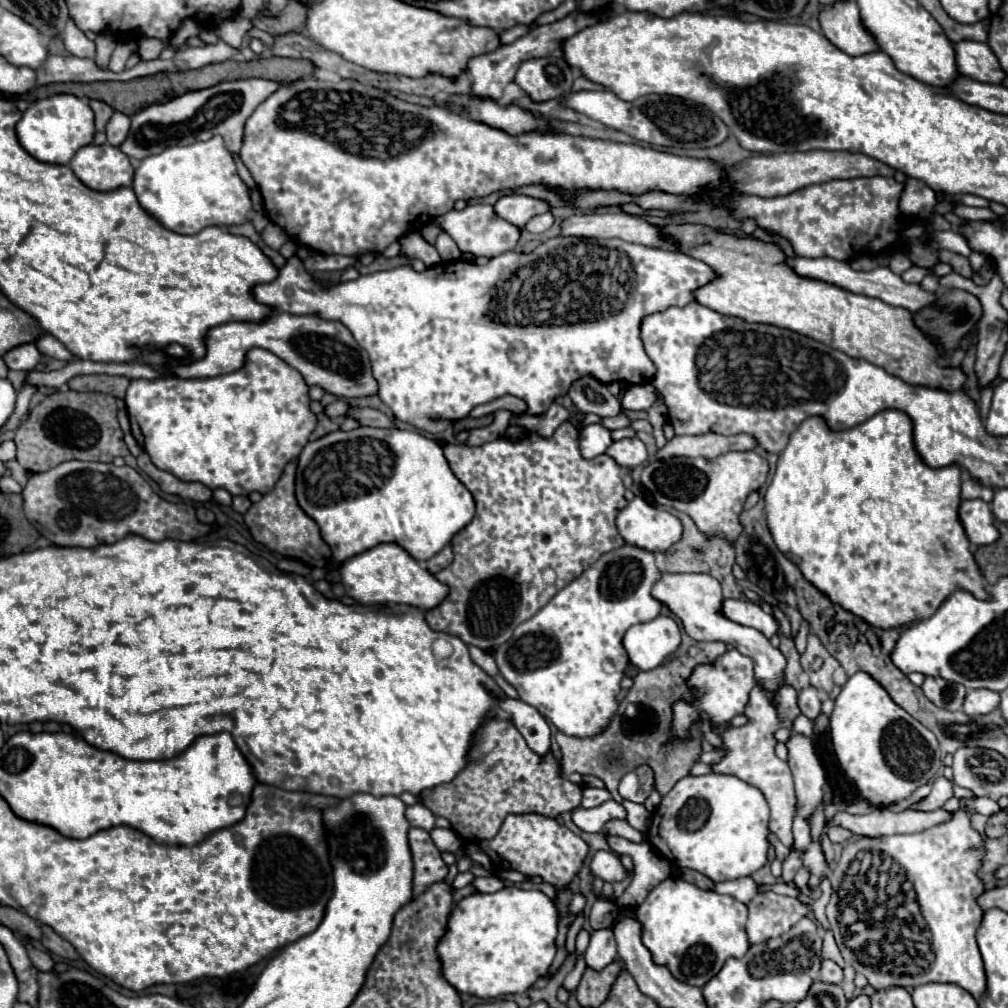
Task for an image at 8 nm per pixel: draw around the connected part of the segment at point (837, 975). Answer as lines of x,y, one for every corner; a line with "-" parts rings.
824,959
822,969
820,969
820,977
822,977
822,981
826,981
826,983
836,983
836,985
838,985
838,983
844,979
844,973
842,973
842,967
838,967
834,961

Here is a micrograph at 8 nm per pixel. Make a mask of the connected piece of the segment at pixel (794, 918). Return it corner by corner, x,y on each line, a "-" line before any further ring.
760,891
750,903
748,903
748,923
746,923
746,931
748,931
748,939
750,943
764,943
772,937
778,937
782,933
786,933
794,923
798,923
804,915
808,915
808,905
802,905
798,899
794,897
784,897
778,895
774,891

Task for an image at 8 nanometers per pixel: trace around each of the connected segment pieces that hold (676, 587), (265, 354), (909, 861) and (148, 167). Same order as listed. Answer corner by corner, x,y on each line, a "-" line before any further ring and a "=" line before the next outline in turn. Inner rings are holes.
664,573
662,579
656,583
652,595
656,595
656,599
660,599
664,605
670,607
670,611
684,623
686,633
694,641
730,643
742,655
752,657
752,661
756,663
756,679
758,683
762,683
762,687
776,689
782,683
784,667
786,667
784,655
776,647
772,647
770,641
760,631
746,625
738,625
722,615
722,601
724,601
722,587
714,577
702,575
702,573
684,573
684,575
=
252,351
244,369
208,379
132,379
126,393
126,409
134,439
148,451
152,463
172,471
178,479
200,481
210,489
226,489
230,495
270,491
280,479
288,459
296,459
316,427
310,411
308,385
294,367
288,367
270,351
=
962,797
960,809
950,811
950,819
942,821
926,831
912,835
890,835
890,837
862,837
858,841
850,841
842,849
840,861
832,871
832,897
826,907
826,915
836,937
836,943
842,951
842,957
862,975
866,975
868,983
874,989
888,987
916,987
922,983
956,983
970,991
976,999
984,993
984,963
980,959
980,951
976,947
976,931
982,923
982,907
978,905
978,897
986,891
984,883
978,879
978,869
984,861
984,837
972,829
970,817
974,813
998,813
998,803
988,797
-
866,851
884,851
894,861
902,861
902,869
910,875
910,883
916,891
916,901
920,907
920,917
912,917
912,921
896,917
898,929
892,929
888,937
880,941
878,955
866,955
870,961
862,961
850,947
844,943
844,929
840,927
840,903
842,897
838,891
848,891
848,875
858,875
854,869
854,861
860,853
=
218,135
208,141
166,147
158,155
140,159
132,191
148,215
180,235
194,235
208,225
244,223
252,211
248,187
238,177
232,155

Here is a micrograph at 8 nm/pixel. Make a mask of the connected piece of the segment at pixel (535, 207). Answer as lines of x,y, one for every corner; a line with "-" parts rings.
506,195
494,203
494,213
520,229
528,223
528,219
532,219
532,215
540,215
544,211
550,211
546,201
524,195

